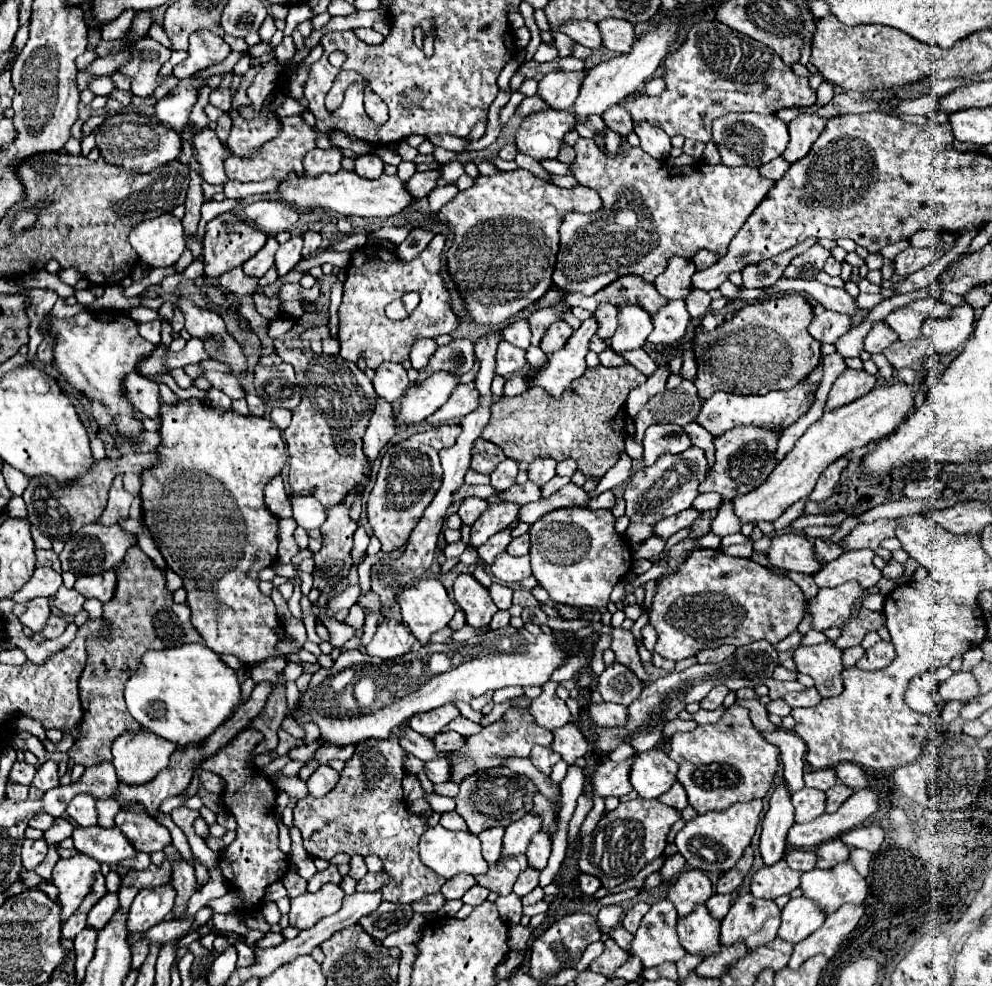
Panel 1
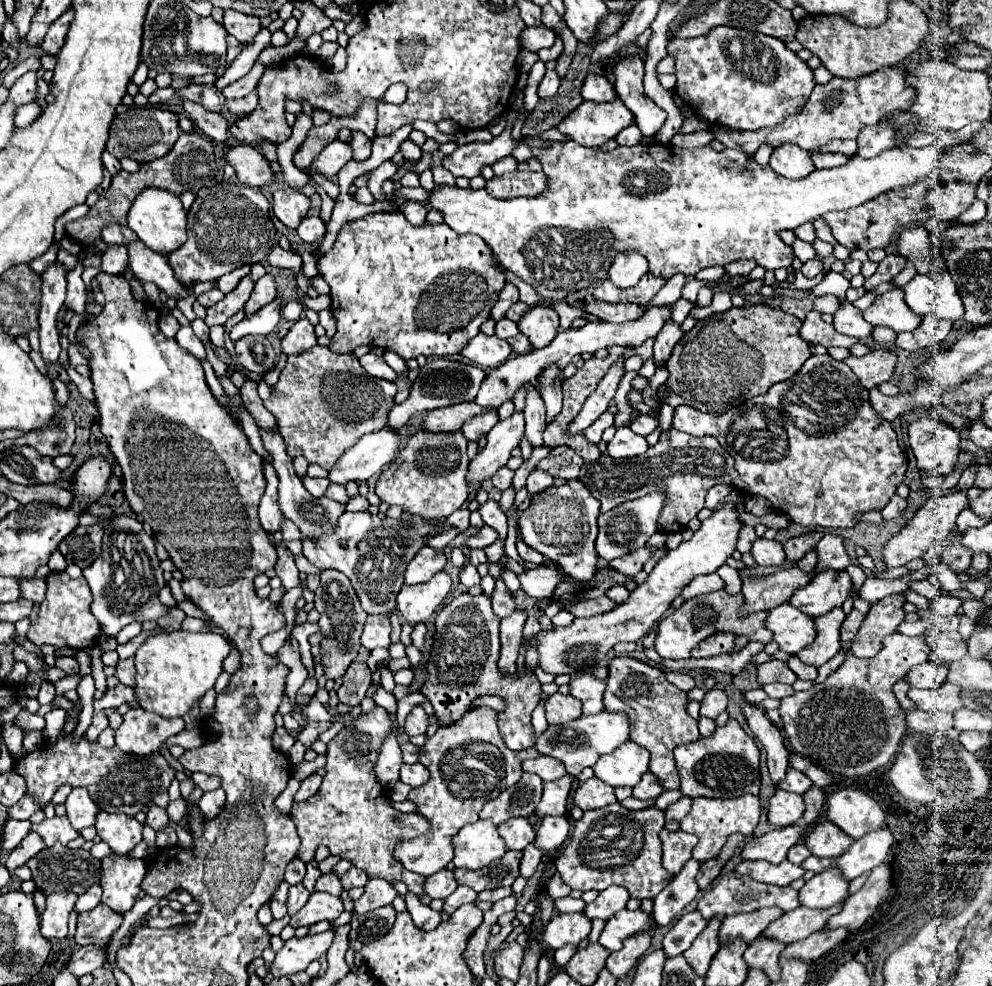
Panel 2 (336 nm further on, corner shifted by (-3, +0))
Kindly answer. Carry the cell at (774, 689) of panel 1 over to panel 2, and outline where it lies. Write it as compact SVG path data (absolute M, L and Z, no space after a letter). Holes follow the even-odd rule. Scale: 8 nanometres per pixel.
M770 659L762 665L758 665L758 681L760 685L766 683L788 683L792 685L798 677L788 669L788 665L784 661L778 659Z

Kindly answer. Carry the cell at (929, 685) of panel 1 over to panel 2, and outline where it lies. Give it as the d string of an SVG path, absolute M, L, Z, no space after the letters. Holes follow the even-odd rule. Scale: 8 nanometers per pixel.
M926 661L918 667L912 667L904 679L908 681L910 687L916 689L936 689L946 681L946 675L948 675L946 665L936 665L932 661Z

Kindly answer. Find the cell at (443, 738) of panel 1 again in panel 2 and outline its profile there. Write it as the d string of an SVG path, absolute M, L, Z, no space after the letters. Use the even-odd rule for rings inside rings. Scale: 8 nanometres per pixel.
M408 741L408 743L402 743L400 749L402 749L404 763L418 763L418 755L422 755L422 747Z

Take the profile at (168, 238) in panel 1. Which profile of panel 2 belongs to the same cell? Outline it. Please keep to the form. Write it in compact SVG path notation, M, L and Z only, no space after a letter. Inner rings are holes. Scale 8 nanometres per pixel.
M144 189L128 211L128 227L152 251L170 255L170 251L176 251L186 241L186 211L176 195L160 189Z

